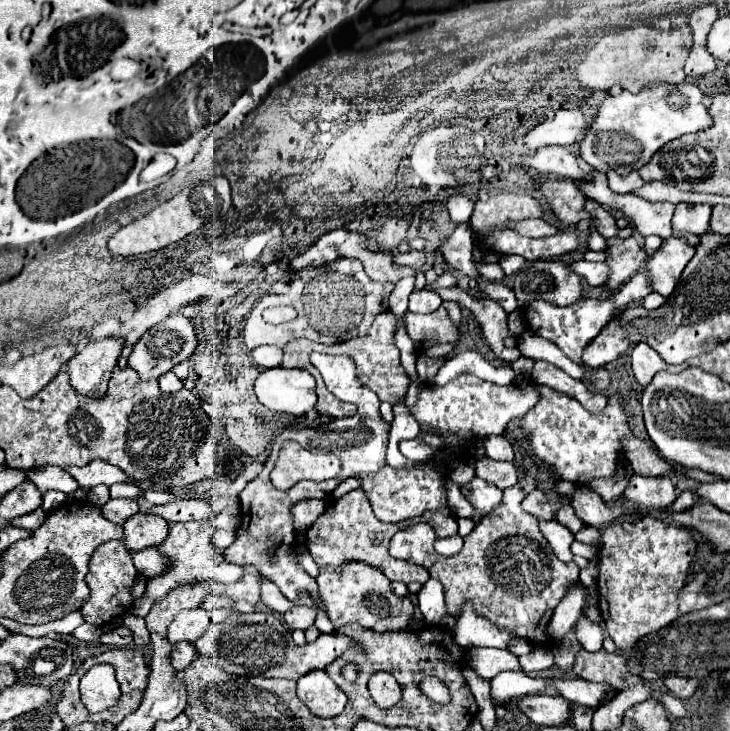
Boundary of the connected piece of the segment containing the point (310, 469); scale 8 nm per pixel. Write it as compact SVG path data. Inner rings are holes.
M285 441L281 451L279 451L279 459L275 463L271 481L277 489L287 491L287 487L293 487L295 483L309 479L309 481L325 481L325 479L335 479L337 475L341 475L341 459L337 455L331 453L311 453L307 449L303 449L299 443L295 441Z

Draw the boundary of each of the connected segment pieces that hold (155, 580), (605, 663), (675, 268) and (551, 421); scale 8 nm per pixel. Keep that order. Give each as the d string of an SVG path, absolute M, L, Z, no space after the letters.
M227 509L223 513L213 515L207 521L173 523L167 539L159 547L159 553L169 559L167 569L165 569L165 573L147 579L145 595L133 603L133 613L139 617L145 617L159 599L163 599L169 591L183 587L183 585L193 585L193 583L201 583L201 581L215 581L215 583L223 583L223 585L237 583L243 577L243 569L239 565L225 561L225 557L219 555L215 551L215 547L211 545L211 535L213 535L215 527L237 527L237 525L233 525L235 521L239 523L239 509Z
M581 649L575 659L575 673L593 683L607 683L617 693L643 681L639 675L629 671L629 661L623 655L611 655L605 649L595 653Z
M669 237L661 249L647 261L647 277L653 293L669 297L685 269L691 261L695 249L683 239Z
M519 375L513 383L519 389L533 387L539 391L537 405L521 417L521 429L527 431L529 445L537 459L551 465L561 479L567 479L575 485L589 485L599 477L613 477L625 461L625 449L621 439L631 435L627 423L627 403L621 393L609 393L607 407L603 413L587 413L581 403L565 393L559 393L547 385L535 383L529 375Z

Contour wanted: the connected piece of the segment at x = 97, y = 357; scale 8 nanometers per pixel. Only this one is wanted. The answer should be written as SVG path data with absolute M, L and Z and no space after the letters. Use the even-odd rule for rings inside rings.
M103 339L99 343L87 345L81 353L77 353L67 365L73 389L83 397L101 399L107 393L107 383L117 365L121 349L121 339ZM83 367L89 367L89 371L83 371ZM75 371L83 371L83 375L75 375Z

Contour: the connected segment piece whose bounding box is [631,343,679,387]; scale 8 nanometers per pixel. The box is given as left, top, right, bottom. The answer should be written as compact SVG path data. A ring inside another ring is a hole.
M637 343L631 351L631 369L635 373L635 379L639 385L649 385L649 381L655 377L659 371L677 371L679 367L671 367L665 363L655 349L651 349L647 343Z

